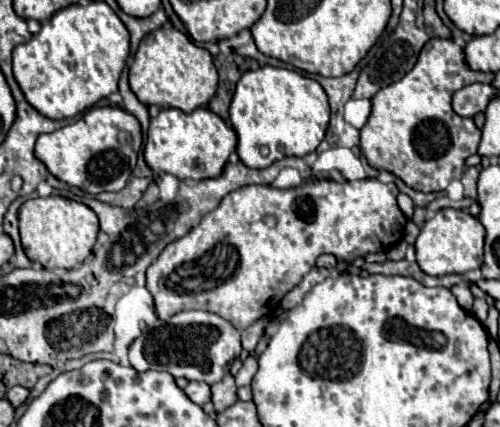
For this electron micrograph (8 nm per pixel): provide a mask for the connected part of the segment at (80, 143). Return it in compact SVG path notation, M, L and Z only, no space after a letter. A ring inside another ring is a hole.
M94 106L78 122L72 122L56 132L42 134L36 140L34 156L58 180L76 186L88 194L118 192L126 186L132 168L136 166L136 152L142 146L140 124L130 112L112 106ZM120 132L128 132L128 144L120 144Z

